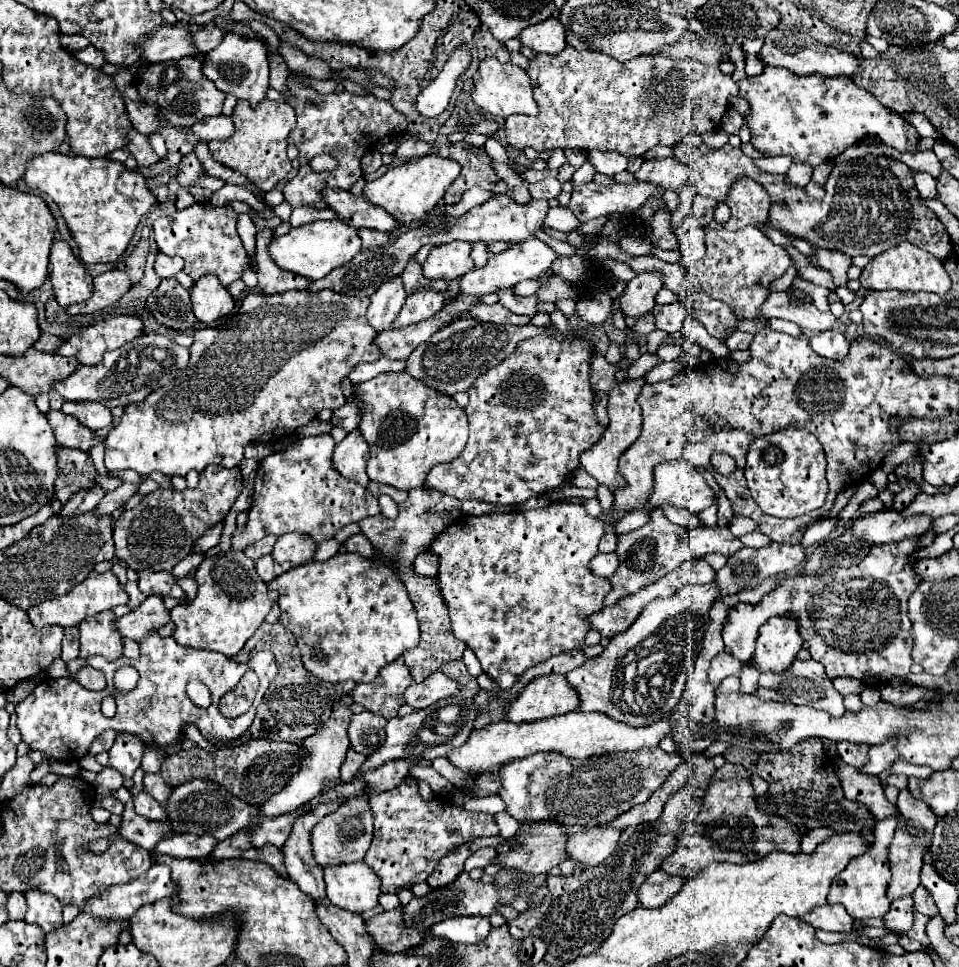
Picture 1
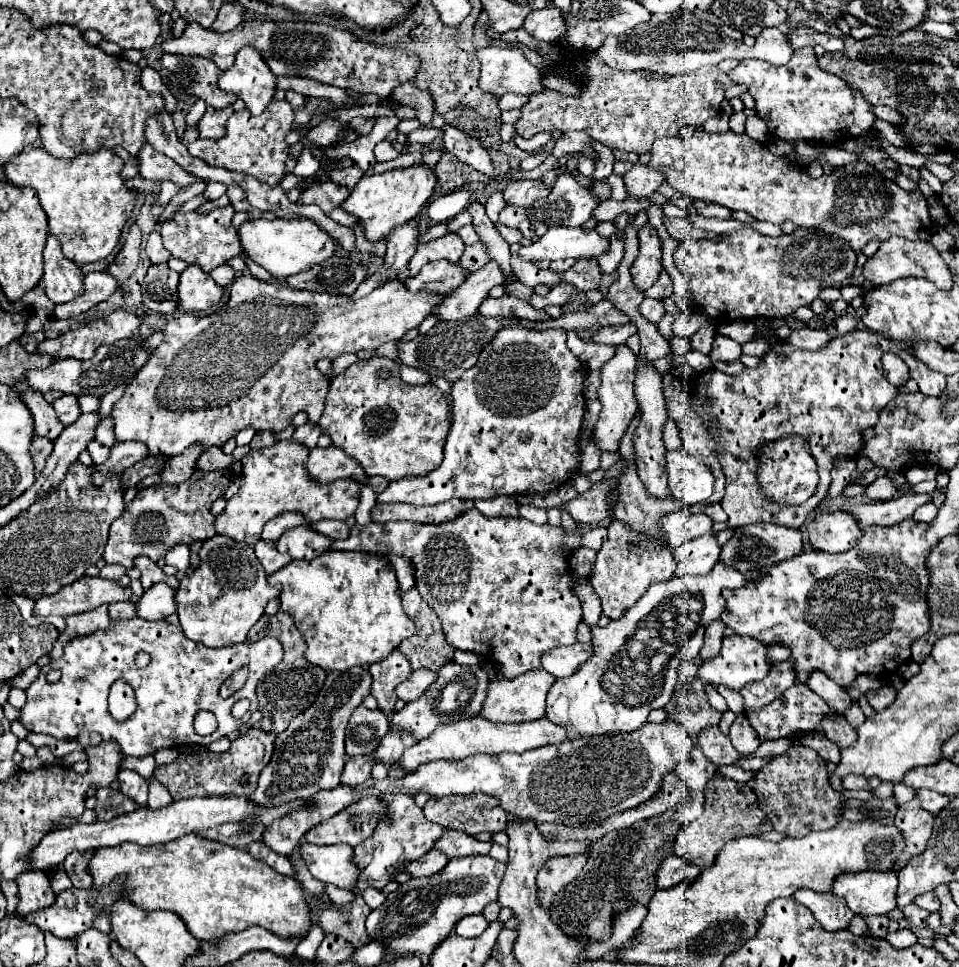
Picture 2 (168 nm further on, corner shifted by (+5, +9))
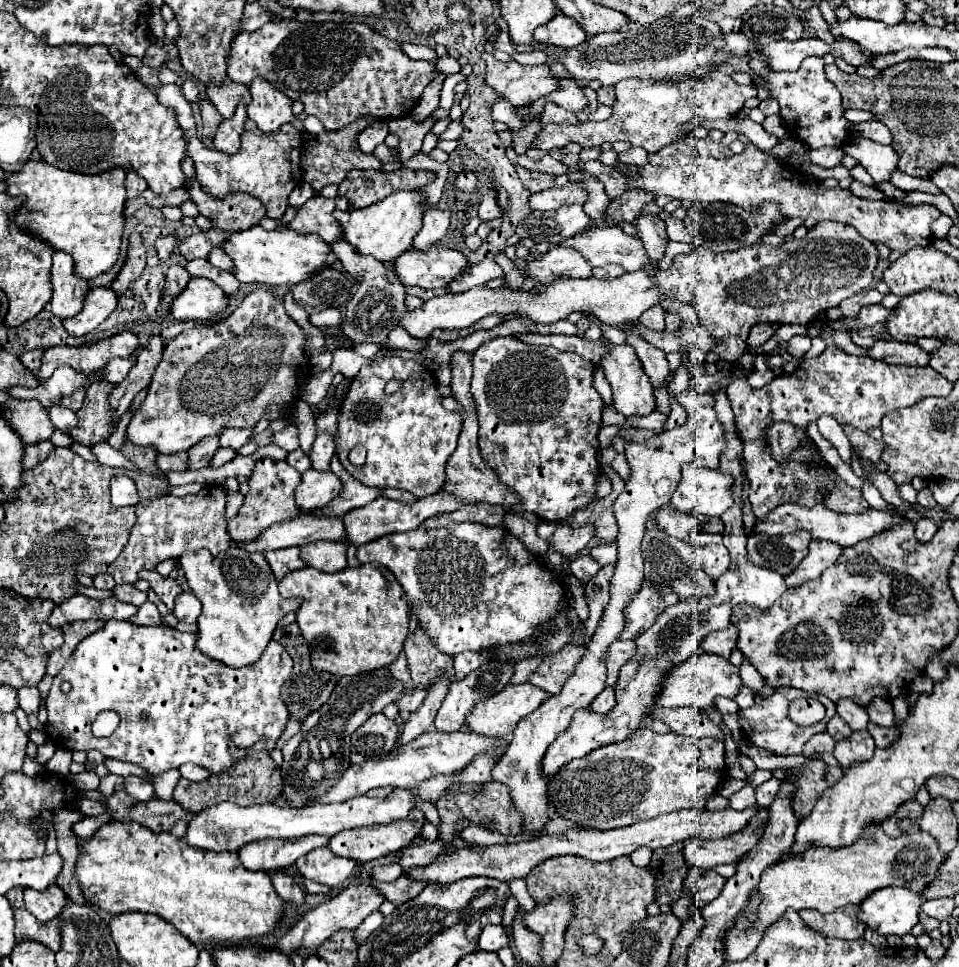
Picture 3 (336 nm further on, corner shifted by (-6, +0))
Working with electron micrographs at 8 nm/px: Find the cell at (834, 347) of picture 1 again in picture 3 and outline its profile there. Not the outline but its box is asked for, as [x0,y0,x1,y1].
[787,336,811,358]

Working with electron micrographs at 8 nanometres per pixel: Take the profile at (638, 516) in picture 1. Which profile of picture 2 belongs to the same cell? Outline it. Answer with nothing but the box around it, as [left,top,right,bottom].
[660,509,712,549]

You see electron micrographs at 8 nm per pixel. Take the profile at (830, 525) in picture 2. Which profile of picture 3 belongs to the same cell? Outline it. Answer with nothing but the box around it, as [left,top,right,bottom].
[785,538,843,588]

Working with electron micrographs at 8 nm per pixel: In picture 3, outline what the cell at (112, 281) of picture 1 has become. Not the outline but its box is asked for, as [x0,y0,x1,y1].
[63,288,117,336]

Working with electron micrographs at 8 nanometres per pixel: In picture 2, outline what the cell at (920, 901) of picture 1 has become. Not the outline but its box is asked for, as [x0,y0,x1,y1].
[914,891,940,913]

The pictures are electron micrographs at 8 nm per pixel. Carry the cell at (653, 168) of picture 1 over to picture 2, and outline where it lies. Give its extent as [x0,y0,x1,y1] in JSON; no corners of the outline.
[624,163,666,197]

